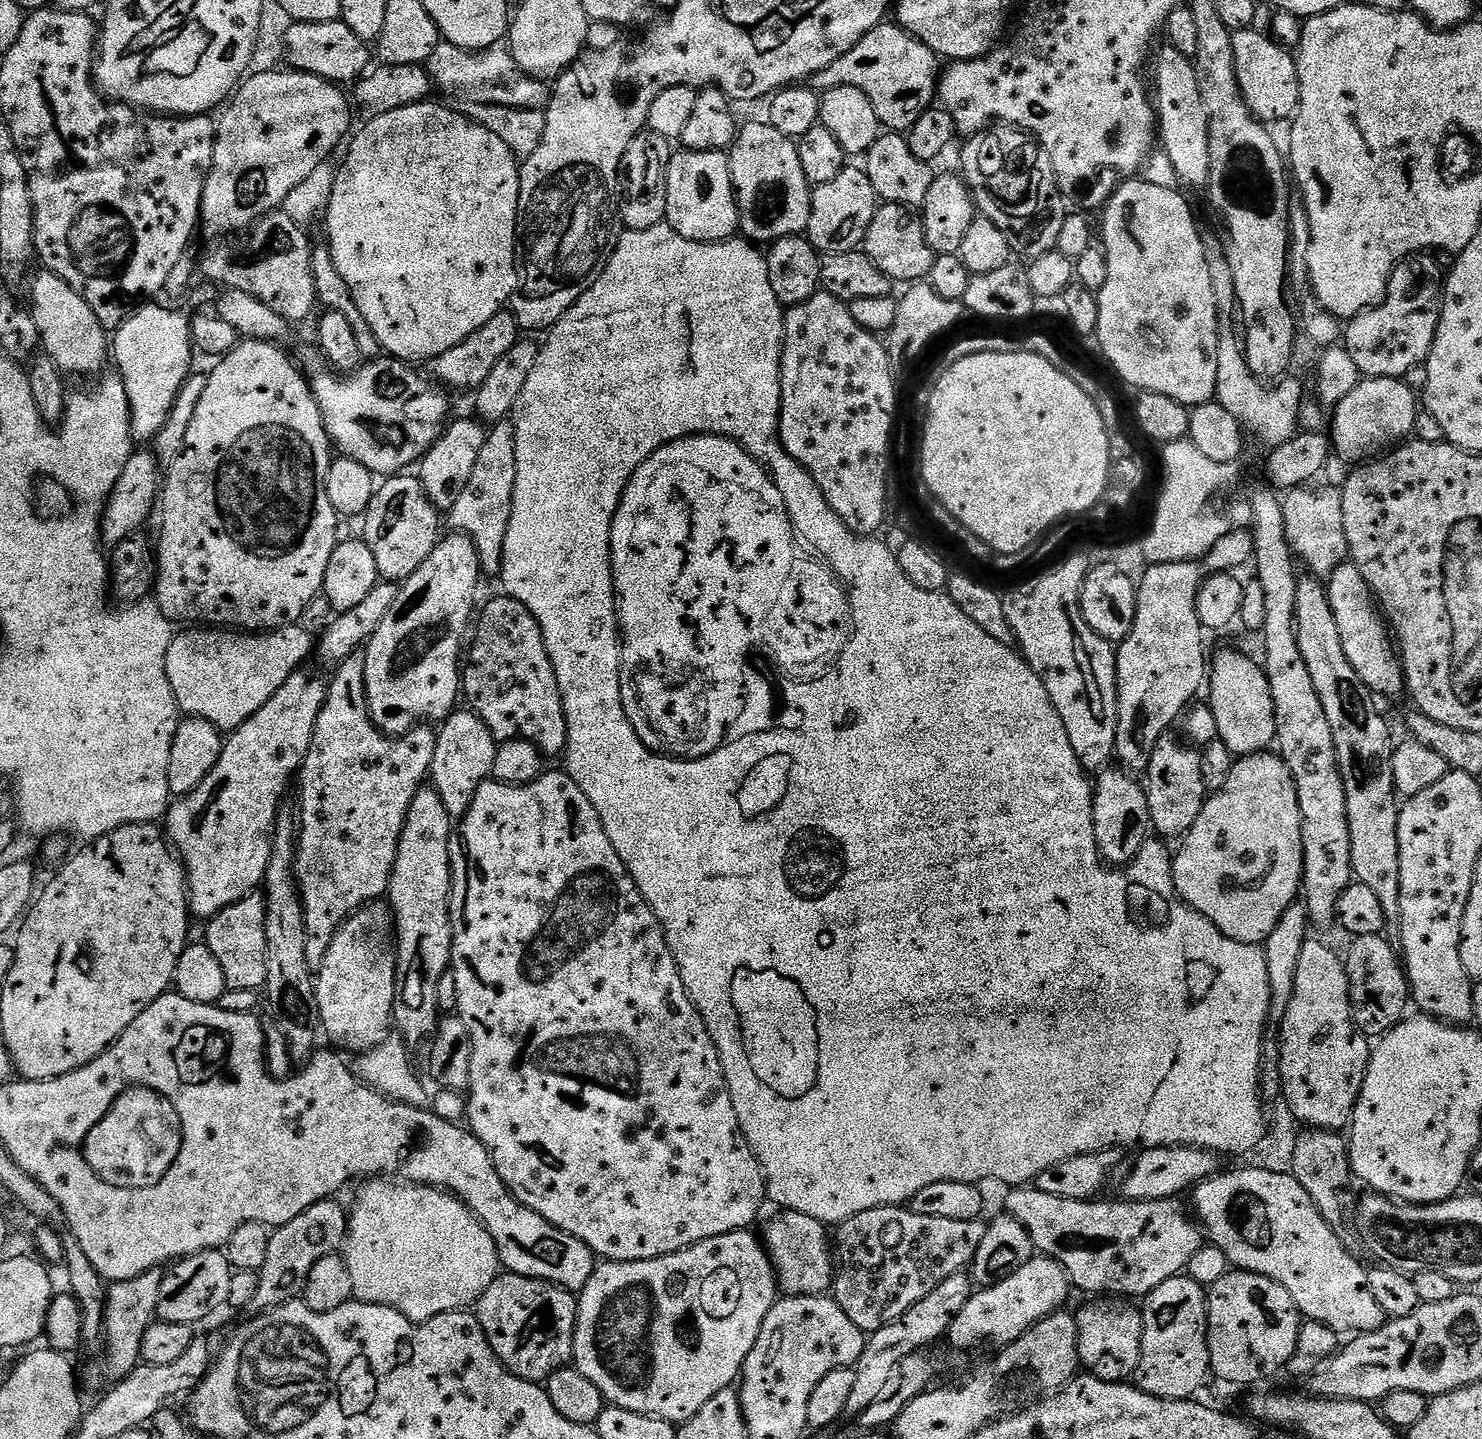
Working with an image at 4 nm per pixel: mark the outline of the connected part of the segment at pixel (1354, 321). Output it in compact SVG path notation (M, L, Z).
M1413 254L1407 260L1401 260L1392 271L1384 301L1377 308L1359 312L1347 321L1342 332L1342 347L1350 354L1350 358L1354 358L1361 377L1404 378L1411 368L1419 364L1421 367L1427 361L1438 330L1442 299L1440 268L1432 264L1428 256L1431 255Z

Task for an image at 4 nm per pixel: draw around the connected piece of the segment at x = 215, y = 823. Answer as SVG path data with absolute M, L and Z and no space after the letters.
M308 666L301 667L294 674L290 674L290 678L286 678L286 682L282 682L282 686L278 690L278 694L274 694L274 698L270 698L270 702L266 702L266 706L262 706L262 710L258 710L246 722L242 722L242 726L238 726L224 741L224 753L218 758L218 762L214 766L214 770L210 770L210 774L206 774L206 778L195 788L190 794L179 797L169 807L166 813L166 836L170 841L171 847L178 853L179 859L182 861L186 869L186 879L188 881L188 906L193 917L201 916L204 922L212 919L222 910L226 910L226 906L234 906L234 902L238 902L242 898L253 895L263 885L264 876L268 872L268 863L272 857L272 841L276 834L276 821L281 815L280 799L284 796L284 791L288 788L288 783L293 783L294 777L299 773L300 766L303 764L306 754L310 750L310 742L314 738L314 726L318 726L318 714L322 714L322 706L326 702L326 694L328 693L328 680L325 677L315 676L308 669Z

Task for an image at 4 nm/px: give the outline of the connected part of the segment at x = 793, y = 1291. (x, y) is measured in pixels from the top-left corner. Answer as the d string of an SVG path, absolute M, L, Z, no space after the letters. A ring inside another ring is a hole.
M787 1210L781 1211L762 1232L762 1243L768 1250L772 1260L772 1268L776 1272L776 1283L781 1293L789 1296L823 1296L832 1287L834 1279L834 1248L830 1243L829 1229L806 1214L798 1214Z

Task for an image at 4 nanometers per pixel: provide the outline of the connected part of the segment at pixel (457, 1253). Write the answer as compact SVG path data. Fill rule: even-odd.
M372 1178L367 1182L361 1183L360 1186L360 1193L356 1196L356 1205L350 1208L348 1238L345 1240L342 1249L344 1261L347 1262L348 1269L350 1270L352 1295L355 1299L360 1300L363 1304L381 1304L382 1306L396 1308L412 1323L425 1324L427 1320L432 1320L443 1312L459 1312L471 1309L476 1301L482 1298L484 1291L496 1281L496 1277L501 1275L502 1265L498 1250L494 1246L494 1238L490 1238L488 1231L480 1225L479 1218L462 1201L456 1199L451 1192L419 1184L393 1182L388 1178Z

